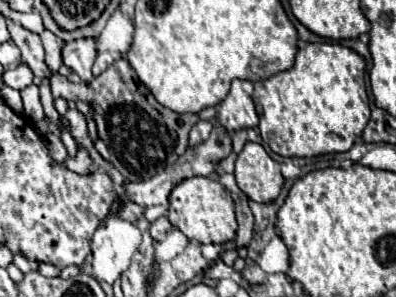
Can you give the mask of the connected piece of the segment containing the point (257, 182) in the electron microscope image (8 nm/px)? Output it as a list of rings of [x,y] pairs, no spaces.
[[[247,142],[239,152],[235,160],[235,178],[237,186],[255,202],[273,202],[285,182],[279,164],[255,142]]]

